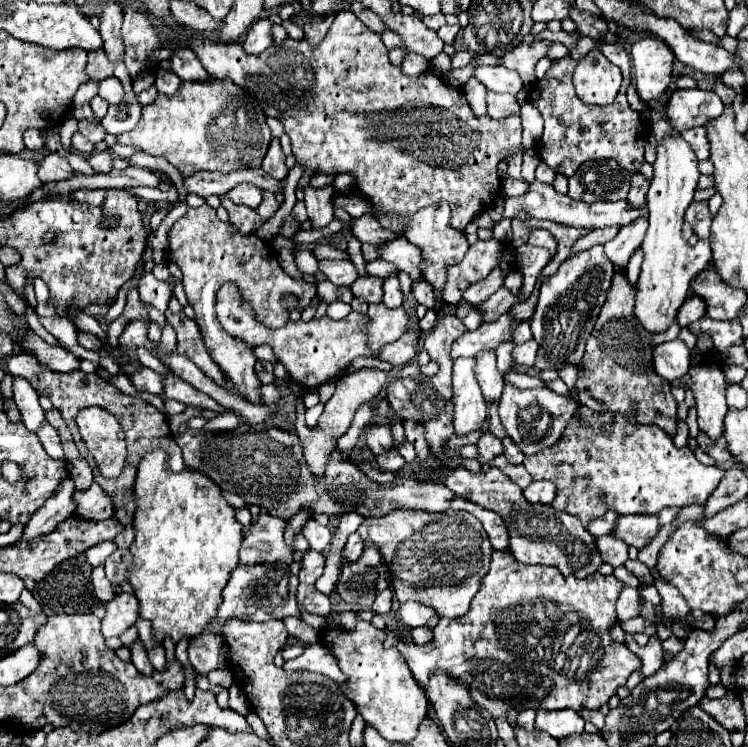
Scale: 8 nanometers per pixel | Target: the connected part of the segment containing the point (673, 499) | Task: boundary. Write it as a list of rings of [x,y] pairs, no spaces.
[[[578,406],[576,414],[568,422],[562,438],[532,456],[524,458],[524,468],[532,476],[532,480],[550,480],[556,484],[556,504],[554,510],[562,510],[578,516],[584,526],[600,514],[614,510],[618,514],[658,514],[666,506],[692,506],[704,504],[712,490],[724,476],[724,470],[718,466],[704,466],[688,446],[676,448],[672,438],[660,430],[658,426],[636,426],[636,422],[628,422],[628,418],[620,418],[620,414],[600,414],[588,410],[586,406]]]

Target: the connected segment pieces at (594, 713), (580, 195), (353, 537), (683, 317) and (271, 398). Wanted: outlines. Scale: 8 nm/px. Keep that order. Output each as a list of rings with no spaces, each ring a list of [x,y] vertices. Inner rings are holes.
[[[586,710],[586,712],[582,714],[582,718],[584,718],[586,722],[592,722],[598,730],[604,728],[604,720],[606,720],[606,716],[604,716],[600,710]]]
[[[588,160],[582,164],[574,176],[570,176],[568,196],[582,202],[598,202],[598,200],[624,200],[630,188],[630,172],[622,170],[614,160]]]
[[[356,532],[350,534],[350,538],[348,538],[346,546],[344,546],[344,556],[346,556],[346,560],[352,562],[352,560],[360,558],[362,550],[364,550],[364,540],[360,538],[360,534],[356,534]]]
[[[694,296],[690,300],[686,300],[678,312],[678,322],[682,328],[686,328],[690,322],[694,322],[696,318],[704,316],[706,314],[706,304],[704,304],[704,298],[700,296]]]
[[[274,384],[262,386],[260,396],[262,396],[262,402],[264,402],[264,404],[274,404],[276,400],[280,400],[280,394],[278,394],[278,390],[276,390],[276,386],[274,386]]]

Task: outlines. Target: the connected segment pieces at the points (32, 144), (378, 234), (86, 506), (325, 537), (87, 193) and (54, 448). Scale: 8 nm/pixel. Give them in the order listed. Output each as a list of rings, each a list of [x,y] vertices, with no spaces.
[[[28,128],[24,132],[24,144],[28,150],[40,150],[44,146],[44,134],[38,128]]]
[[[374,216],[356,218],[352,224],[352,234],[360,242],[368,242],[372,246],[376,246],[376,242],[384,242],[384,238],[396,238],[396,234],[388,234],[388,230],[384,230]]]
[[[92,482],[88,490],[76,492],[76,510],[74,510],[76,516],[104,520],[104,518],[112,518],[114,512],[116,512],[116,502],[102,490],[100,484]]]
[[[308,520],[308,522],[304,524],[304,528],[302,528],[302,534],[306,536],[310,548],[320,550],[320,552],[324,552],[324,550],[330,546],[330,540],[332,540],[330,530],[328,530],[326,526],[318,524],[316,520]]]
[[[78,190],[70,194],[72,200],[80,204],[90,204],[90,206],[100,206],[106,198],[106,190]]]
[[[50,424],[42,426],[40,428],[40,434],[38,434],[46,454],[54,460],[64,460],[64,450],[62,450],[62,442],[60,442],[60,436],[56,434],[56,430],[52,430]]]

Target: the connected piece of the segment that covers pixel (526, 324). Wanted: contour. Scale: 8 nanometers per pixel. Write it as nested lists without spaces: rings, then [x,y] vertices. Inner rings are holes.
[[[530,319],[523,321],[514,330],[512,330],[513,342],[515,344],[521,344],[533,338],[533,334],[530,326]]]

